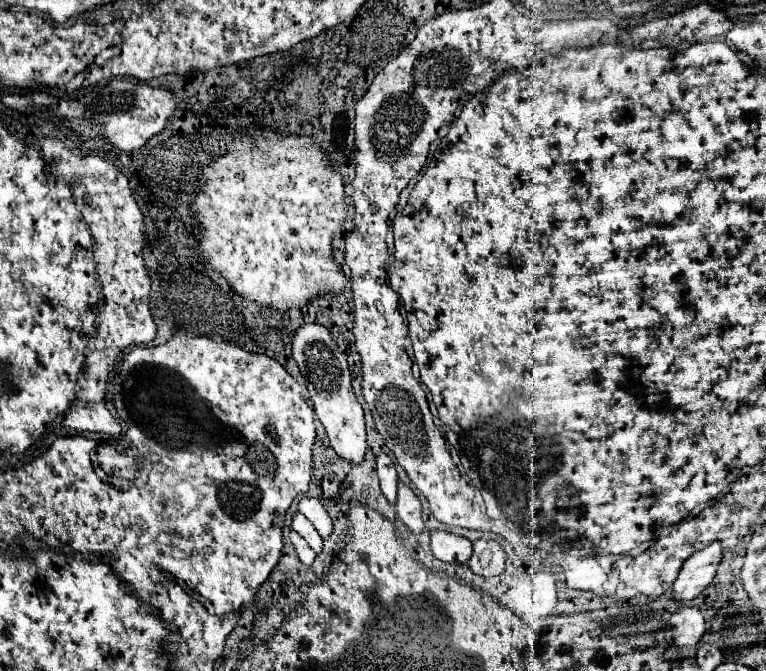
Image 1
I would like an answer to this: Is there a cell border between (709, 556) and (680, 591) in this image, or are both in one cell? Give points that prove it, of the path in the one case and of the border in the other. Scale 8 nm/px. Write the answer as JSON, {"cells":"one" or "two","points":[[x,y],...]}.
{"cells":"one","points":[[692,567]]}

